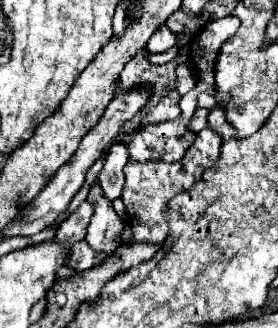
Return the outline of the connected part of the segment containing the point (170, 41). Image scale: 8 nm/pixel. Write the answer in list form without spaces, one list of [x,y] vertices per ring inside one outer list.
[[[162,24],[162,28],[156,28],[156,32],[150,36],[146,50],[150,54],[160,54],[160,52],[166,52],[172,46],[176,46],[176,34],[166,24]]]

